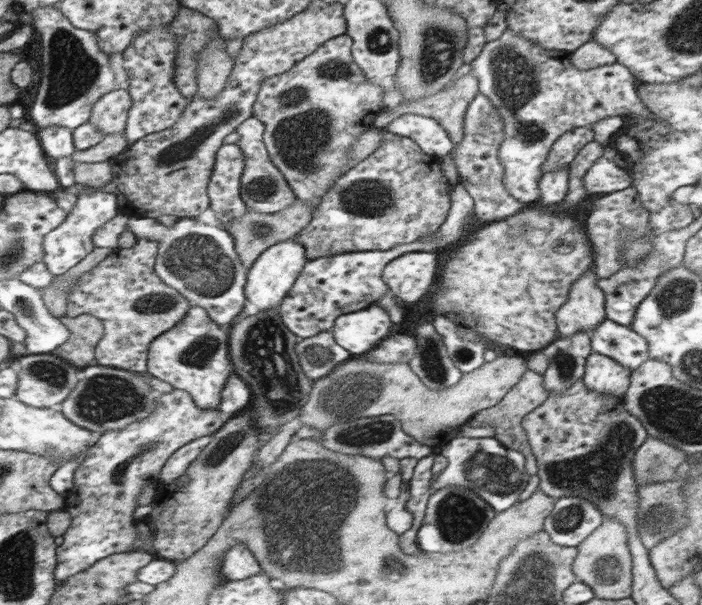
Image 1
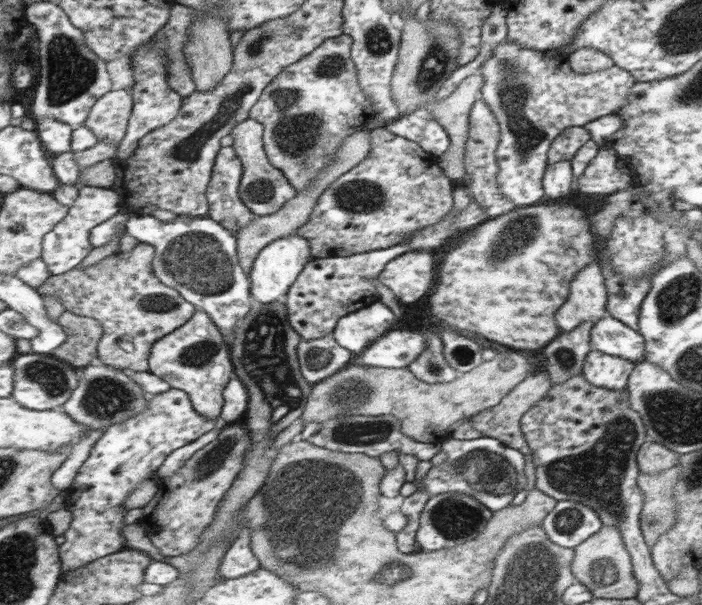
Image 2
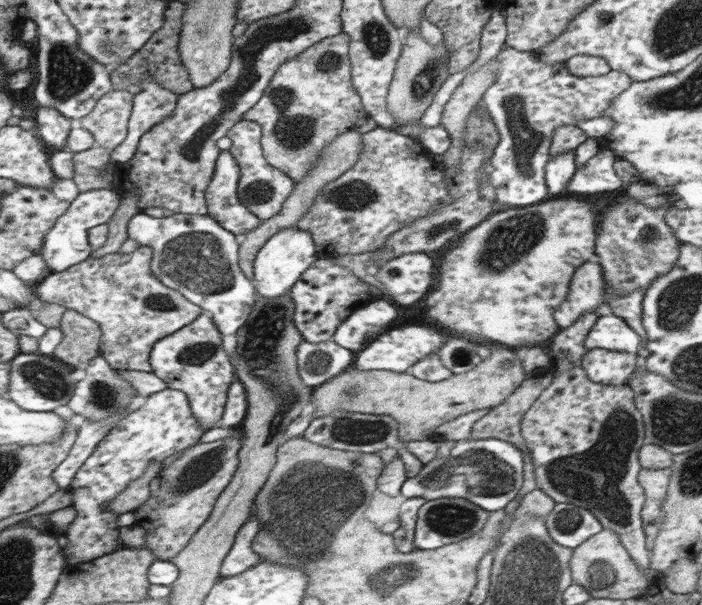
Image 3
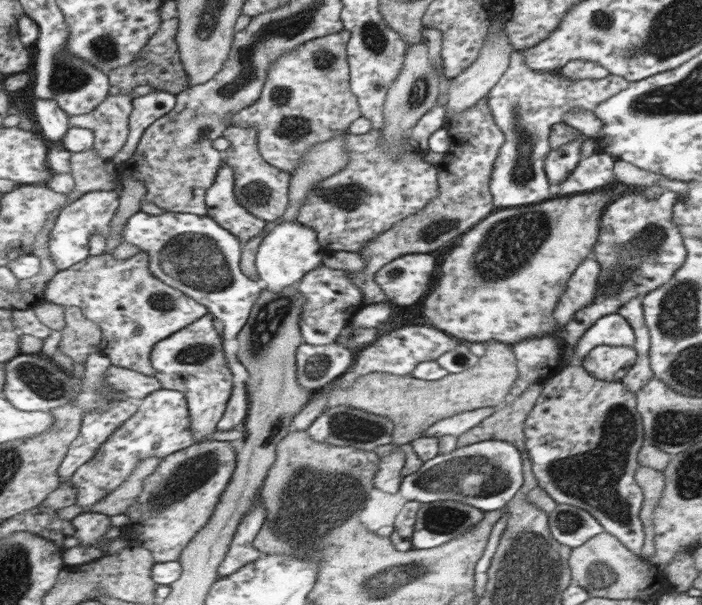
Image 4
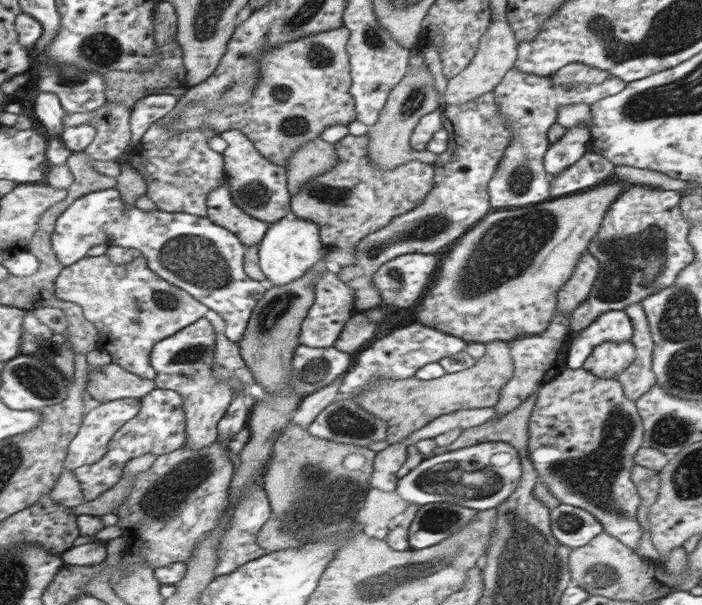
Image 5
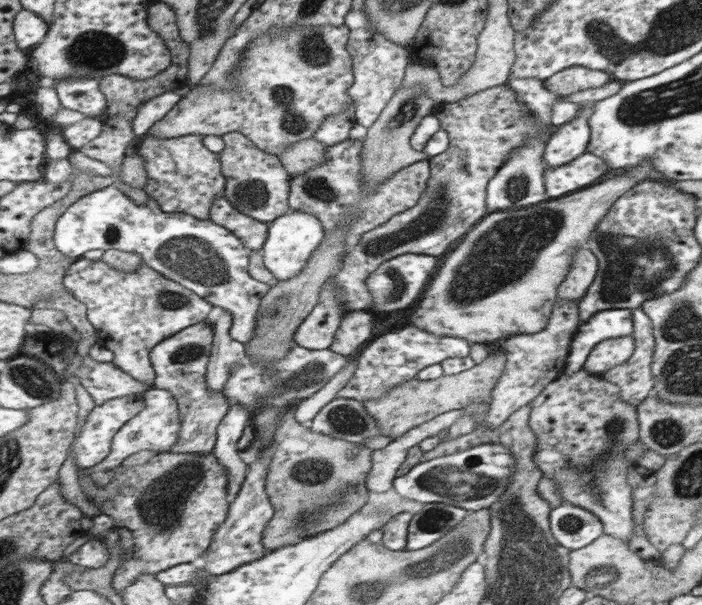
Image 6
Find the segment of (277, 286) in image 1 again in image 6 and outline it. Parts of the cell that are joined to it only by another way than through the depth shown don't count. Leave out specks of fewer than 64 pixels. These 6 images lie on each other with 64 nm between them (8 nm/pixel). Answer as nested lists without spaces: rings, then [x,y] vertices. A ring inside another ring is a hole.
[[[289,210],[287,216],[281,216],[279,220],[275,220],[269,226],[271,226],[271,232],[269,232],[267,244],[263,246],[263,250],[259,254],[265,258],[267,270],[271,270],[279,282],[295,280],[297,276],[301,276],[301,272],[305,272],[305,268],[315,258],[315,252],[325,242],[325,238],[327,238],[325,226],[317,216],[305,214],[299,210]]]

